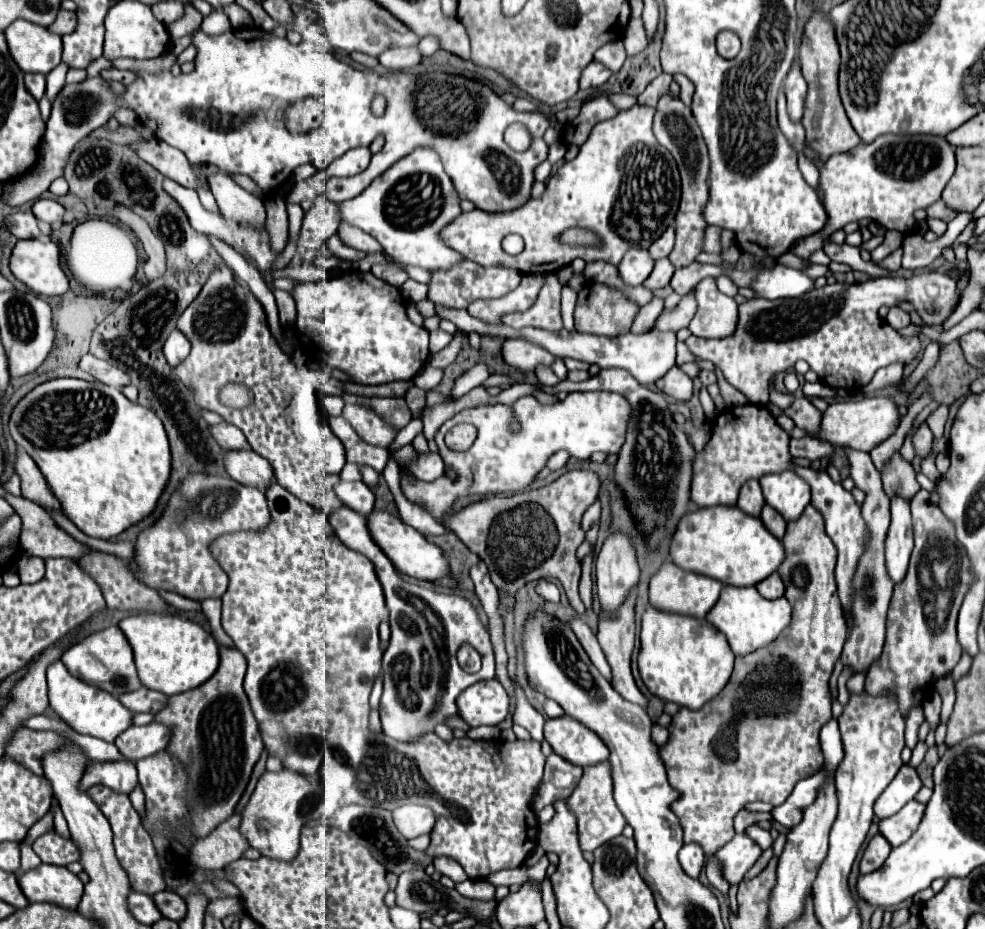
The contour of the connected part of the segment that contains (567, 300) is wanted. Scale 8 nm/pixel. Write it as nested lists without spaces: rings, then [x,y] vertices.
[[[564,286],[564,288],[562,288],[562,320],[564,320],[564,328],[566,328],[568,332],[576,332],[576,328],[574,328],[574,318],[572,318],[574,302],[576,302],[576,292],[570,290],[568,286]]]

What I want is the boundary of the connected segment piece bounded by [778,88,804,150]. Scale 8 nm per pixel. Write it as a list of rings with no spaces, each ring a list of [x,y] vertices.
[[[780,88],[780,94],[778,94],[778,124],[780,124],[780,130],[784,132],[784,136],[792,142],[792,146],[794,146],[796,150],[802,150],[804,128],[790,122],[788,114],[786,114],[786,96],[784,96],[784,88]]]

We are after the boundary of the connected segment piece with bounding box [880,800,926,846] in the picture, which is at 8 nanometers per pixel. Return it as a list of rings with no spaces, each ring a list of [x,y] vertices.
[[[912,800],[908,802],[900,812],[896,812],[890,818],[880,820],[880,834],[892,844],[892,846],[900,846],[904,844],[918,828],[918,824],[924,818],[924,810],[926,806]]]

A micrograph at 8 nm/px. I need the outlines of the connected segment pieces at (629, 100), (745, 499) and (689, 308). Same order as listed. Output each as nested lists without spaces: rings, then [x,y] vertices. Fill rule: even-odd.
[[[606,94],[606,96],[619,110],[627,110],[637,103],[637,98],[627,94]]]
[[[748,480],[742,488],[740,488],[740,496],[738,496],[738,508],[750,516],[760,516],[760,510],[764,506],[764,496],[762,496],[762,488],[758,484],[758,480]]]
[[[686,294],[676,308],[662,310],[662,314],[656,318],[654,328],[656,330],[672,330],[672,332],[678,332],[680,328],[686,328],[690,324],[690,320],[692,320],[694,314],[696,314],[694,294]]]

